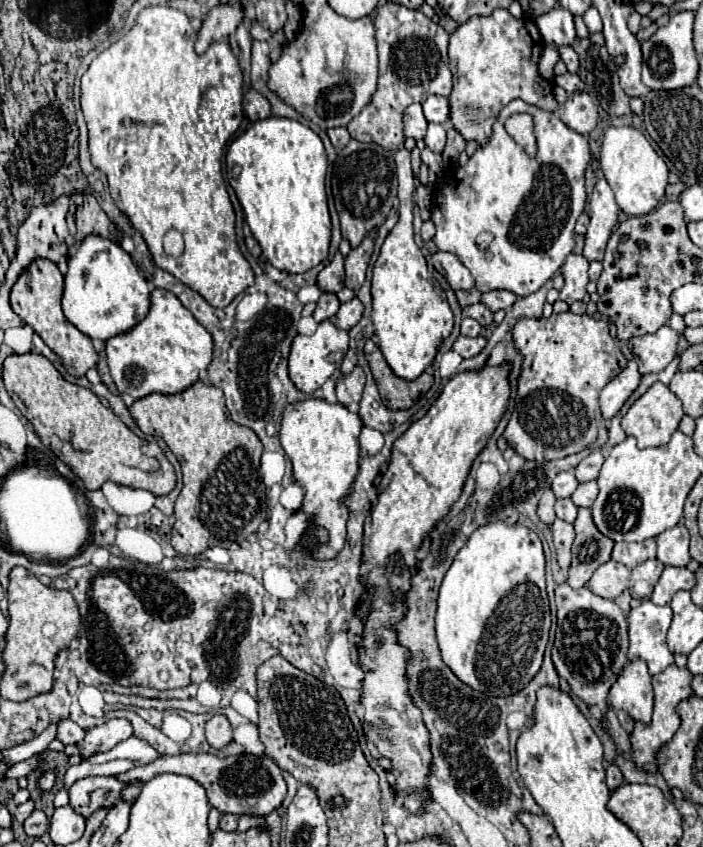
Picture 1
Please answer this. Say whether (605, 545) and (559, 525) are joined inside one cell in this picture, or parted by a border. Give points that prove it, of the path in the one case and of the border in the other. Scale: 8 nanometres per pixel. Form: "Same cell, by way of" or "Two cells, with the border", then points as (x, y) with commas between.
Two cells, with the border (565, 573), (570, 569), (571, 549), (572, 544), (575, 540), (575, 530), (573, 524)

